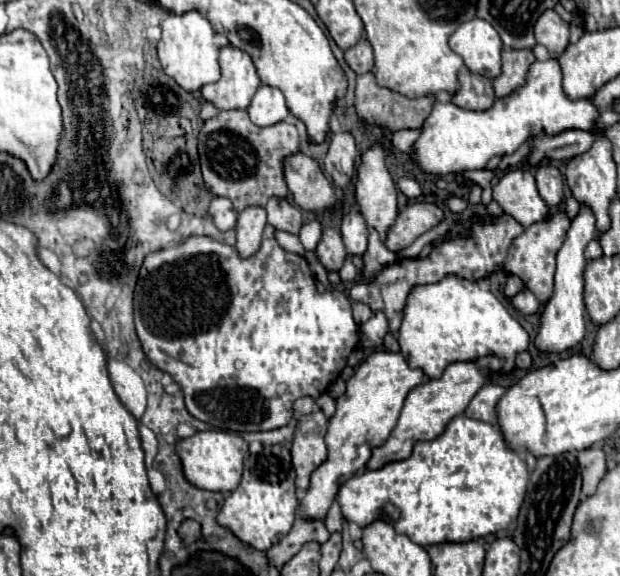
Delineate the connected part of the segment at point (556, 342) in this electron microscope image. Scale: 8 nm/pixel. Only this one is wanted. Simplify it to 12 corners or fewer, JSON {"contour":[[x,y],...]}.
{"contour":[[581,207],[557,253],[555,291],[535,345],[561,353],[585,335],[585,247],[595,217]]}

